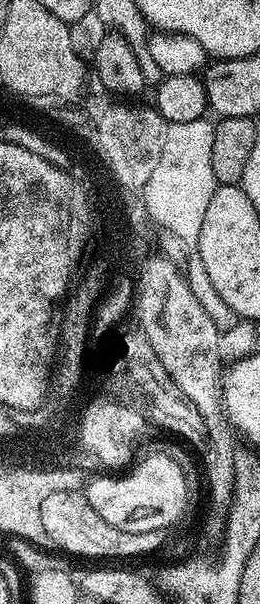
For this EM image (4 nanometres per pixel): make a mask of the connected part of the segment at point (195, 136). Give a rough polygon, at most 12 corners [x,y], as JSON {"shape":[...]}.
{"shape":[[172,129],[147,216],[195,246],[217,183],[214,129]]}

